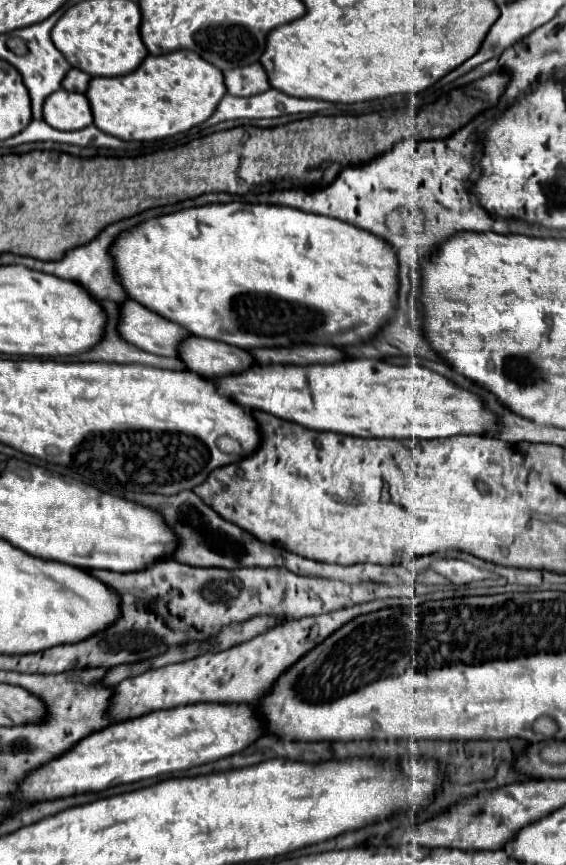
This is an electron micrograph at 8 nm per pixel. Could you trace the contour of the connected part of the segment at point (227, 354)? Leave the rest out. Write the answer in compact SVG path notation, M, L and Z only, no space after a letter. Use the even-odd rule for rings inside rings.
M189 335L181 341L179 359L189 371L195 371L205 377L237 373L255 363L253 359L249 359L249 353L245 349L195 335Z

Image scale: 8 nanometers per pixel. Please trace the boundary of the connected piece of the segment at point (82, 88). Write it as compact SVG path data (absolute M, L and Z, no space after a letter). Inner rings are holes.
M71 69L71 71L65 75L65 79L61 81L61 87L63 87L65 91L85 93L89 79L91 79L91 77L89 77L87 73L83 73L83 71L79 71L79 69Z

